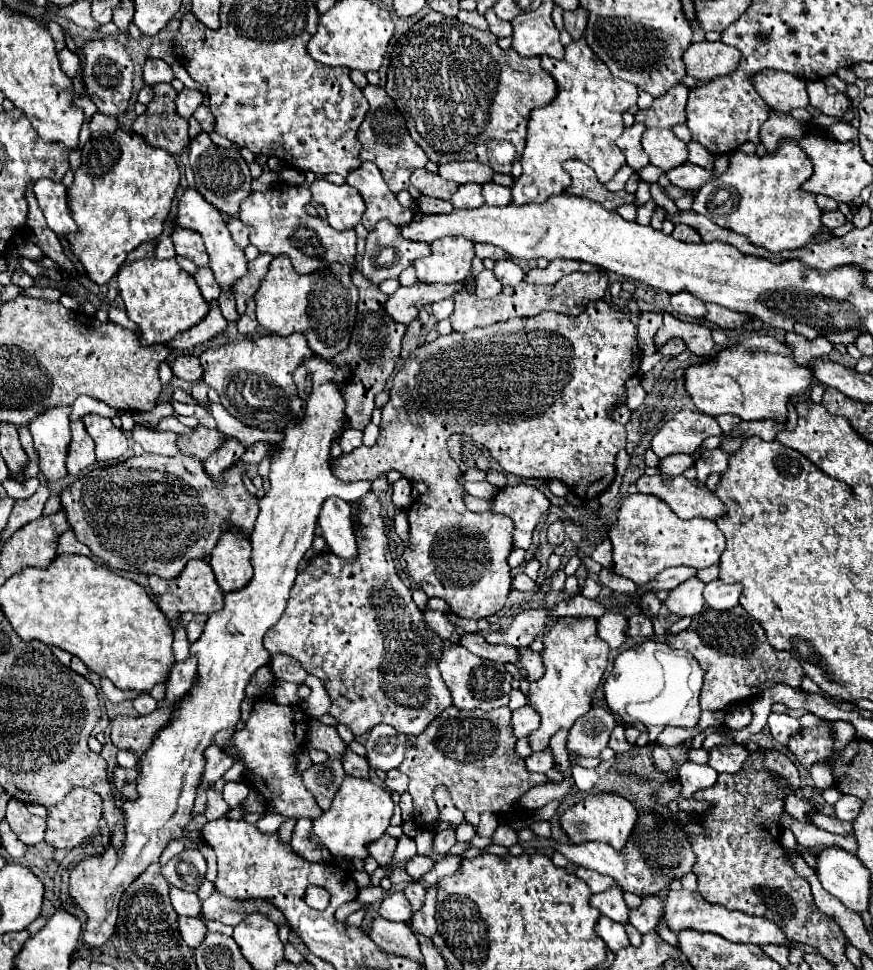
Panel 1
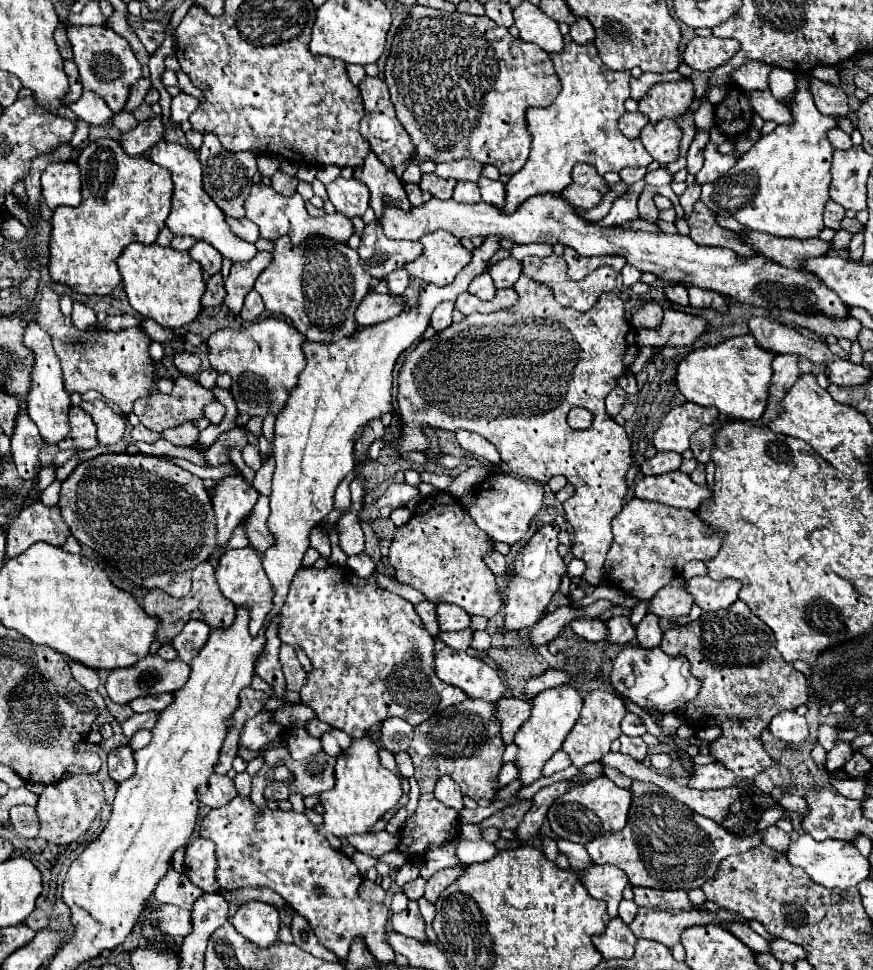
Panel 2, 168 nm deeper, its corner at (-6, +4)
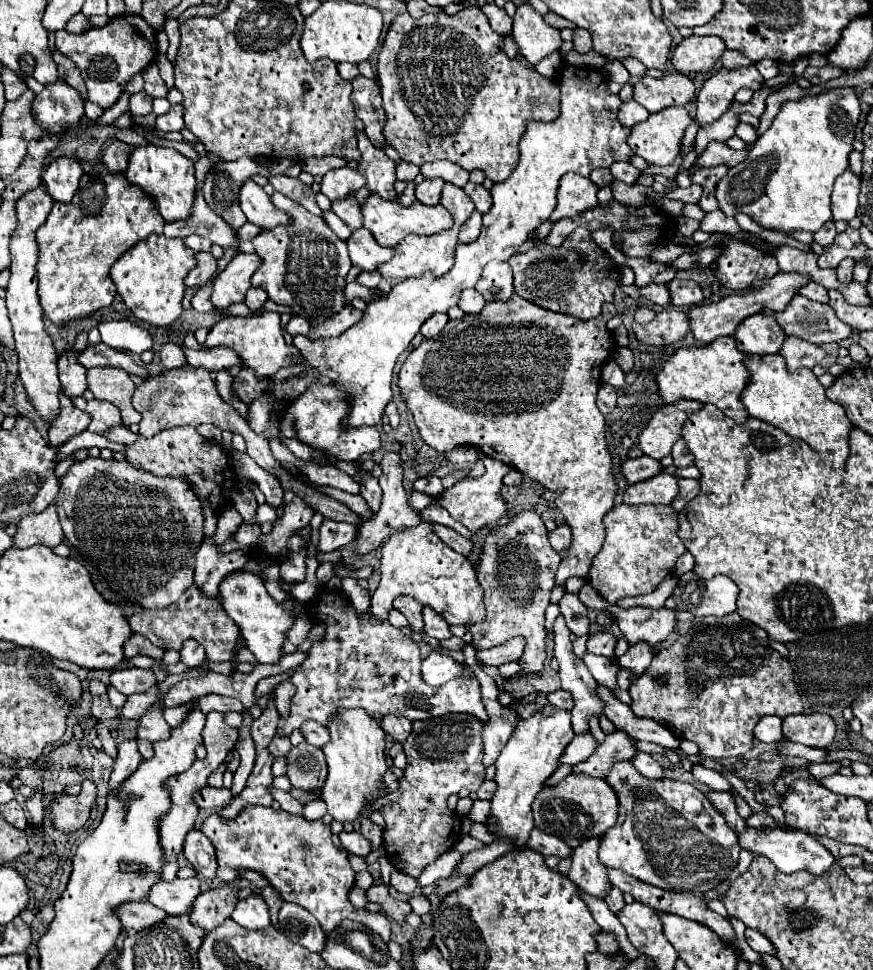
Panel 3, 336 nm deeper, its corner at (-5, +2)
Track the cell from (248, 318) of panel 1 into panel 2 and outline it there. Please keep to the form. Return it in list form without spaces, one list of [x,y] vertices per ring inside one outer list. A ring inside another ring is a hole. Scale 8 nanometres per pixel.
[[[253,289],[253,291],[249,291],[249,295],[245,297],[245,305],[243,305],[243,309],[241,309],[241,317],[243,317],[245,321],[255,321],[255,319],[263,313],[263,309],[265,309],[263,299],[261,299],[259,293]]]

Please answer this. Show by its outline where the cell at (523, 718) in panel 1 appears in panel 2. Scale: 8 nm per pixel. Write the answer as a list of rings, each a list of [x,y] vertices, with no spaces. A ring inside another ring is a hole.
[[[501,697],[495,701],[495,719],[501,725],[501,737],[505,745],[513,743],[517,729],[527,721],[531,715],[531,705],[527,701],[515,697]]]

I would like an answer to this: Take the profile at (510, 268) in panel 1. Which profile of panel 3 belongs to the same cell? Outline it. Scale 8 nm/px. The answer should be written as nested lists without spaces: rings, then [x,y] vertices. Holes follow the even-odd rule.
[[[490,261],[484,267],[476,289],[484,295],[486,301],[506,301],[514,293],[512,281],[512,267],[508,261]]]

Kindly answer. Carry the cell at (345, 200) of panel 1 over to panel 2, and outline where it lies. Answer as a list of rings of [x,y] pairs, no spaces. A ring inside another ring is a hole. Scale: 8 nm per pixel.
[[[337,177],[327,185],[327,195],[335,209],[349,219],[361,217],[369,207],[369,189],[355,179]]]

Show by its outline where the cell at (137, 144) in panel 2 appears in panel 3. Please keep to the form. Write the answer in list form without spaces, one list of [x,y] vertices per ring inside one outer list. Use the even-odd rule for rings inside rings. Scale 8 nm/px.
[[[114,139],[114,141],[108,145],[108,149],[104,151],[102,161],[104,161],[106,165],[110,165],[112,171],[124,171],[124,167],[128,165],[128,159],[130,159],[130,155],[132,155],[134,149],[136,149],[136,147]]]

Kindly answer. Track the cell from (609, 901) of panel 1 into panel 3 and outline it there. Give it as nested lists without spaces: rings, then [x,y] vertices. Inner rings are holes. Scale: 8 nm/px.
[[[590,839],[574,849],[568,877],[588,895],[606,899],[612,883],[608,877],[608,869],[598,861],[598,839]]]

